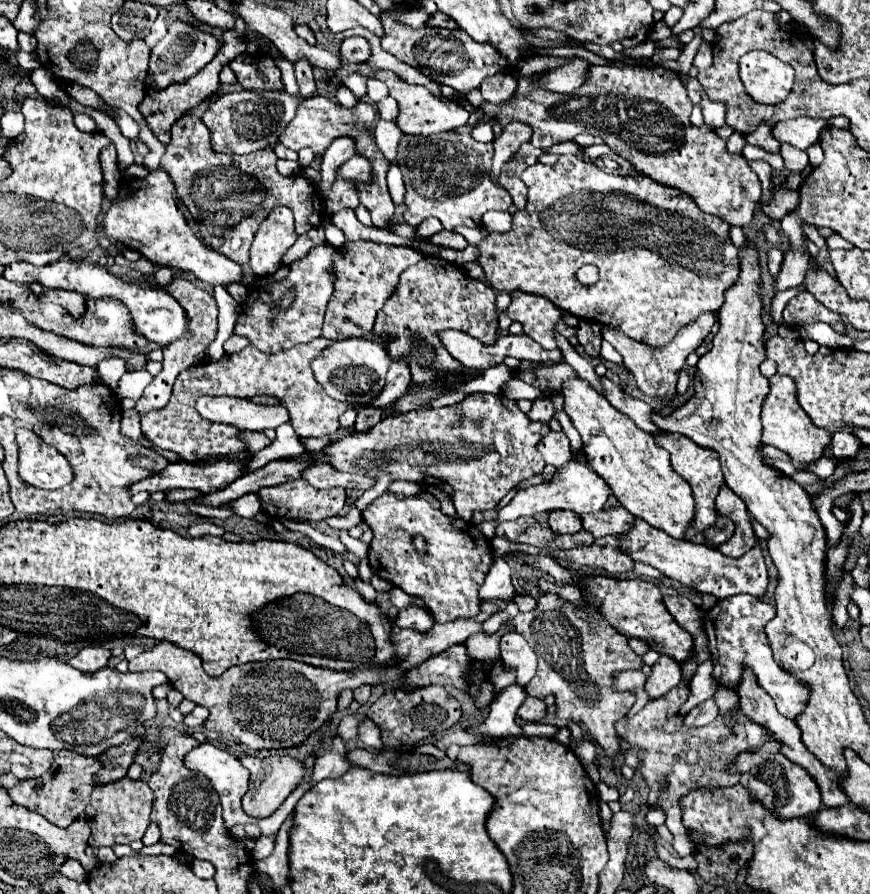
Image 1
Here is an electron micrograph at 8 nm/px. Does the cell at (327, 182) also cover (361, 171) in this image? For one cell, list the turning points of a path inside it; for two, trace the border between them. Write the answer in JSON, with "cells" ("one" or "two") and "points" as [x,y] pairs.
{"cells":"two","points":[[337,178],[336,167],[358,153]]}

